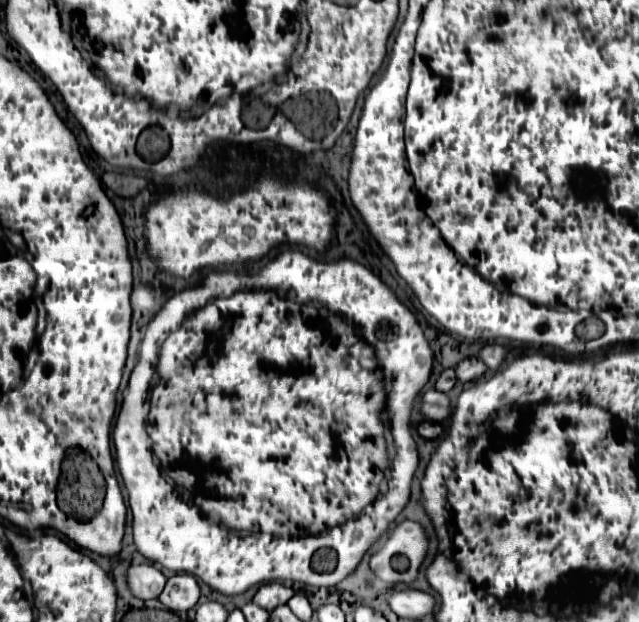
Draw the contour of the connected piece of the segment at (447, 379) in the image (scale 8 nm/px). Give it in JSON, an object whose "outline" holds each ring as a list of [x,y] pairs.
{"outline":[[[449,368],[449,370],[443,370],[443,374],[437,378],[435,388],[437,388],[439,392],[449,392],[449,390],[455,386],[455,382],[457,382],[455,370],[453,370],[453,368]]]}

